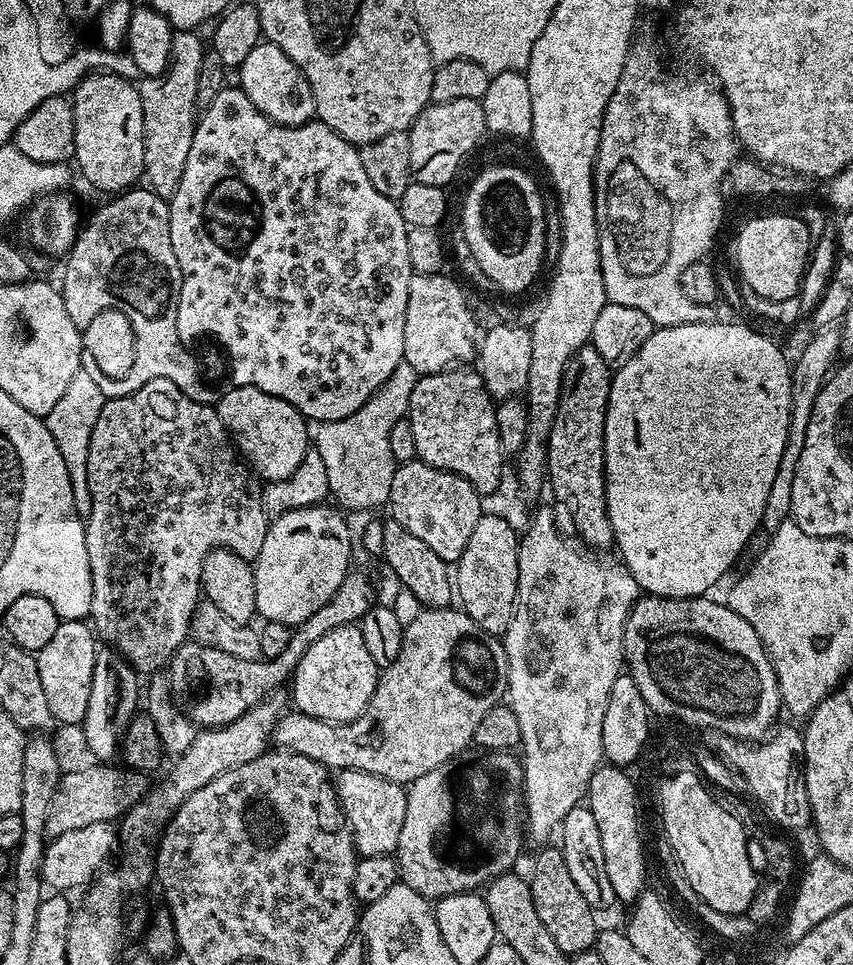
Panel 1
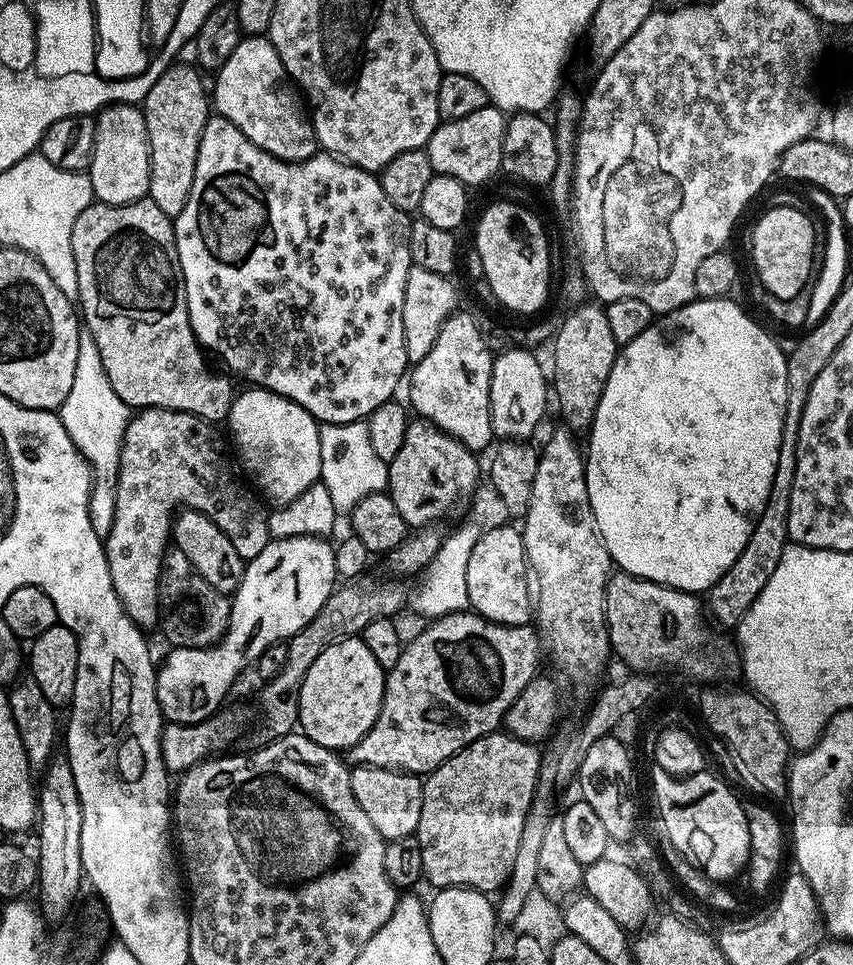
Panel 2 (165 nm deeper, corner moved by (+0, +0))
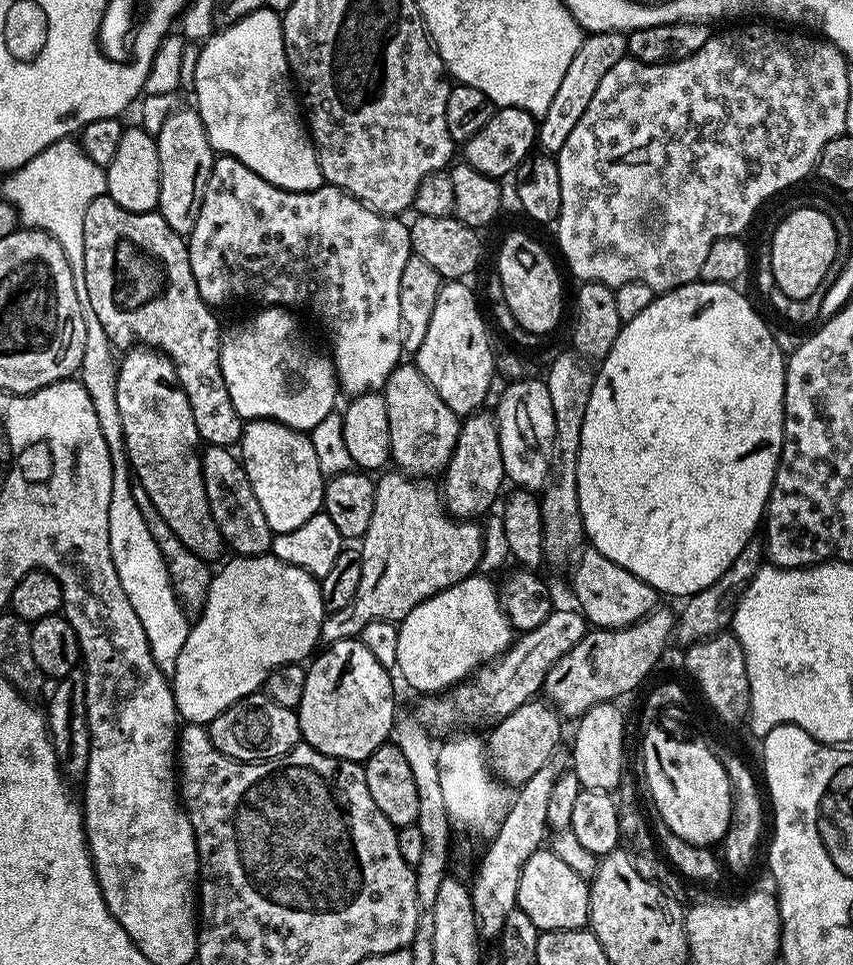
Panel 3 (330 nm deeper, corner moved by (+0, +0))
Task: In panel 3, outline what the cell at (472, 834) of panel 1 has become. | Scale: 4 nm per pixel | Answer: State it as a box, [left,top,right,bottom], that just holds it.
[486,698,562,786]

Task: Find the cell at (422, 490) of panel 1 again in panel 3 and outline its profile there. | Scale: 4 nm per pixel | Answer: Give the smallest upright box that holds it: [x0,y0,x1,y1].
[382,362,461,478]

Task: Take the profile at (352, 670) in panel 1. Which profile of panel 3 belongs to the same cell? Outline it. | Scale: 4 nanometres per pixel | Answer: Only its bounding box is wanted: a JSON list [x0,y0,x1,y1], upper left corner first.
[298,638,398,762]

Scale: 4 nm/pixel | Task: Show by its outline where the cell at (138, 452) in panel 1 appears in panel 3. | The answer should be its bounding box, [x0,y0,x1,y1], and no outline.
[200,446,273,556]

